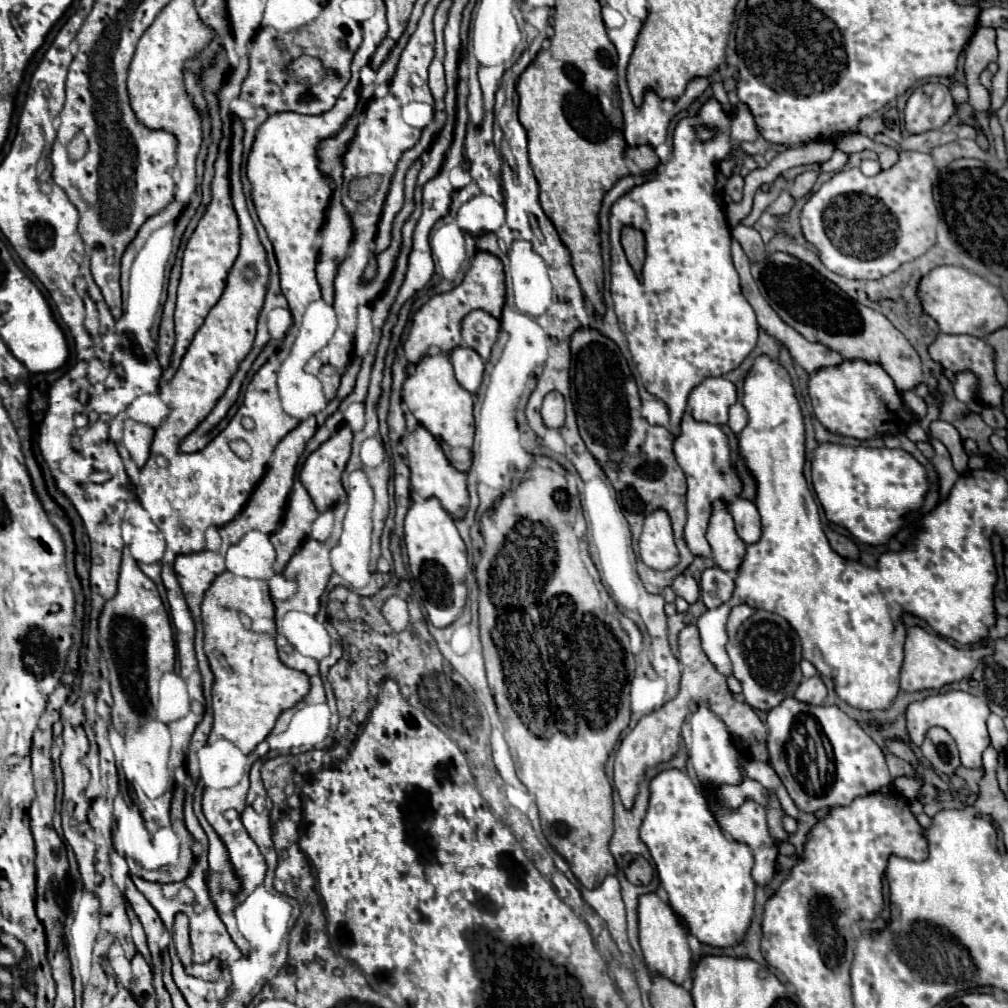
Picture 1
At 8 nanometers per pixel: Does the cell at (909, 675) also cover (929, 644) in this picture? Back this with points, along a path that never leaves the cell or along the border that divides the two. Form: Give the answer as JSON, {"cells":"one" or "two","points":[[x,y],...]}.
{"cells":"one","points":[[928,664]]}

